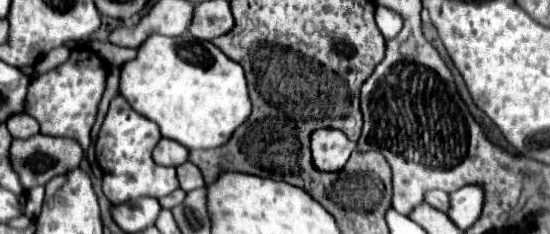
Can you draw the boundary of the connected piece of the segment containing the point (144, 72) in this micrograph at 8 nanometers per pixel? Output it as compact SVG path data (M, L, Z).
M188 33L182 37L148 37L138 47L136 57L126 61L120 69L120 95L136 113L154 121L160 127L162 137L174 139L186 145L186 149L216 149L218 145L224 145L230 139L230 133L246 121L246 115L250 115L252 109L242 67L228 59L210 41L194 39Z

